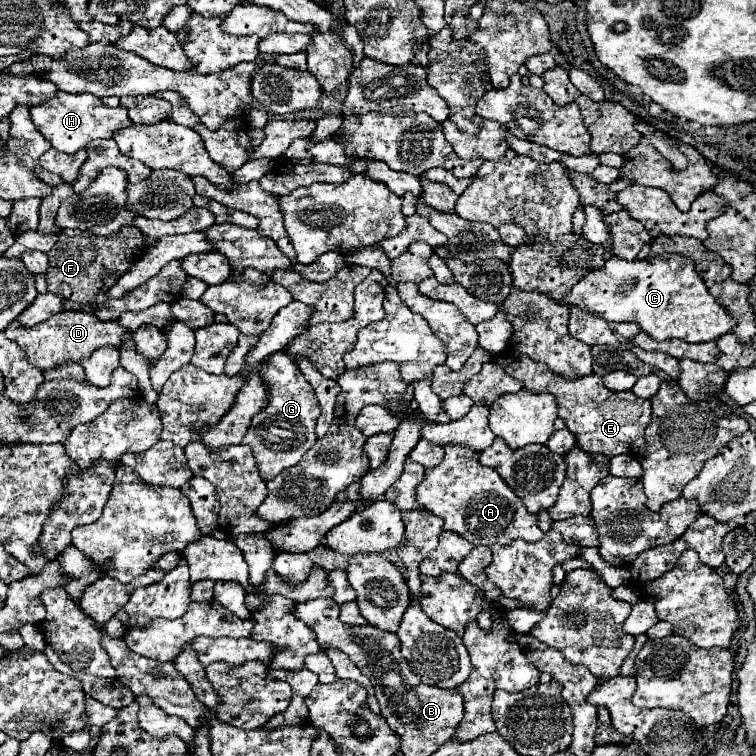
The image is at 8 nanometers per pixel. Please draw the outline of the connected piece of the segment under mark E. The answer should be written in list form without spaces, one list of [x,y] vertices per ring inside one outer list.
[[[505,350],[497,356],[499,364],[503,366],[509,376],[519,380],[523,388],[531,392],[549,392],[555,396],[559,406],[559,418],[565,420],[567,430],[571,430],[577,438],[579,448],[583,448],[589,454],[603,454],[607,458],[613,458],[617,454],[637,454],[637,450],[645,442],[645,428],[651,420],[651,402],[637,398],[633,392],[611,392],[605,388],[601,376],[591,374],[585,378],[579,378],[575,382],[569,382],[561,376],[551,374],[551,370],[541,364],[533,362],[531,358],[515,352]]]

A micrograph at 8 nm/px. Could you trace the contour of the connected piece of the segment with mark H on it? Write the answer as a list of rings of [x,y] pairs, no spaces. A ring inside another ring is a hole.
[[[57,92],[57,98],[49,100],[47,104],[33,106],[31,118],[37,130],[51,142],[51,146],[65,154],[75,154],[77,150],[85,148],[95,138],[111,138],[117,130],[129,128],[133,122],[127,116],[127,108],[107,108],[101,104],[99,98],[93,94],[67,94]]]

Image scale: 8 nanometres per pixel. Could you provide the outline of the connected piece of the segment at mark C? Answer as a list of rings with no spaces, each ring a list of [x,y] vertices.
[[[679,254],[651,256],[649,260],[633,260],[633,262],[613,256],[607,260],[603,270],[595,270],[589,276],[585,276],[579,284],[575,284],[563,300],[567,306],[585,308],[587,312],[593,312],[595,316],[601,316],[609,322],[637,322],[641,330],[657,342],[671,340],[671,338],[679,338],[685,342],[697,342],[697,344],[711,342],[735,328],[735,320],[709,294],[703,278],[695,270],[695,264],[689,258],[679,256]]]

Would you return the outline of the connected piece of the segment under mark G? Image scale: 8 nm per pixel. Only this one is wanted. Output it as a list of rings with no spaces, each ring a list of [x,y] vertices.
[[[285,352],[271,354],[261,368],[261,380],[267,388],[269,402],[267,406],[251,420],[251,426],[241,444],[249,444],[253,456],[257,460],[257,468],[263,480],[275,478],[281,470],[295,466],[301,456],[315,444],[315,424],[319,418],[319,404],[311,384],[299,372],[293,358],[285,356]]]

